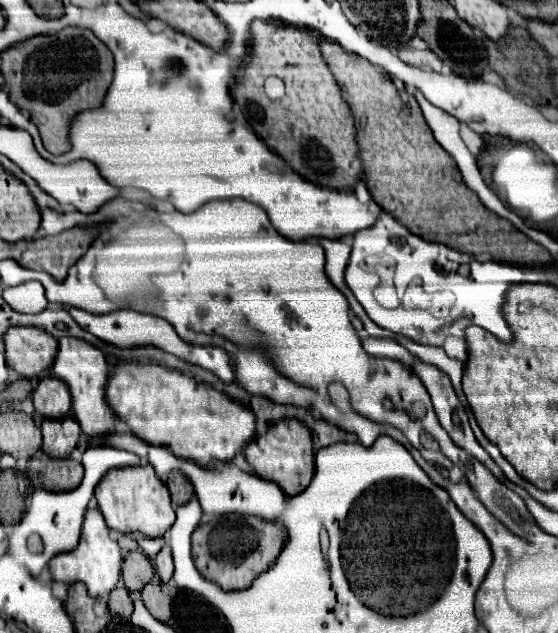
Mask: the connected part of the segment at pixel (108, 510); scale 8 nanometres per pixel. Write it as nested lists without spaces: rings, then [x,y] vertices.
[[[150,464],[146,466],[126,466],[126,468],[114,468],[110,470],[100,484],[96,486],[96,502],[98,508],[106,520],[106,526],[128,534],[128,532],[140,532],[150,538],[164,536],[164,532],[174,524],[176,514],[170,504],[170,492],[166,484],[156,476]]]

